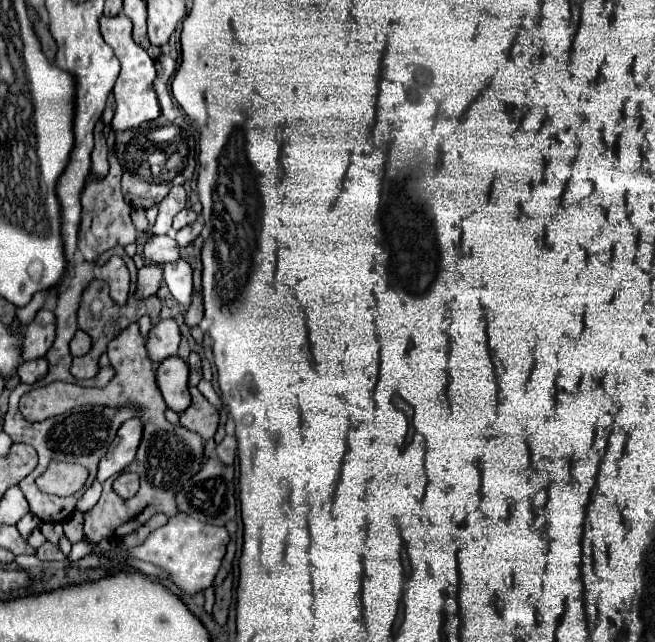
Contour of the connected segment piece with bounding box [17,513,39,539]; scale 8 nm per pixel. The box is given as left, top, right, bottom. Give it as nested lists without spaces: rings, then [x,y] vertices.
[[[27,513],[27,515],[17,523],[21,537],[23,537],[23,539],[27,539],[27,537],[29,537],[29,533],[37,527],[37,523],[39,523],[39,519],[37,519],[33,513]]]

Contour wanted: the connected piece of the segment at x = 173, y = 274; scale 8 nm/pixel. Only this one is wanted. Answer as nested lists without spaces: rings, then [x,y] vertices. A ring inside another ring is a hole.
[[[179,259],[167,265],[161,265],[163,269],[163,277],[165,283],[171,291],[171,295],[181,303],[181,305],[189,305],[191,303],[191,293],[193,293],[193,283],[191,283],[191,267],[187,261]]]

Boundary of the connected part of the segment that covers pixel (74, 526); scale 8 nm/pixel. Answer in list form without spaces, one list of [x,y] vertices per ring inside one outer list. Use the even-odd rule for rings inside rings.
[[[73,513],[65,523],[63,523],[65,537],[71,543],[77,543],[83,539],[83,513]]]

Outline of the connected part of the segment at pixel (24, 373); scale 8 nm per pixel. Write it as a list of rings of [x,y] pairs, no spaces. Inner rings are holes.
[[[41,357],[41,359],[35,359],[35,361],[23,361],[17,369],[17,375],[21,377],[21,383],[33,385],[47,375],[47,369],[49,369],[49,363],[47,363],[45,357]]]

